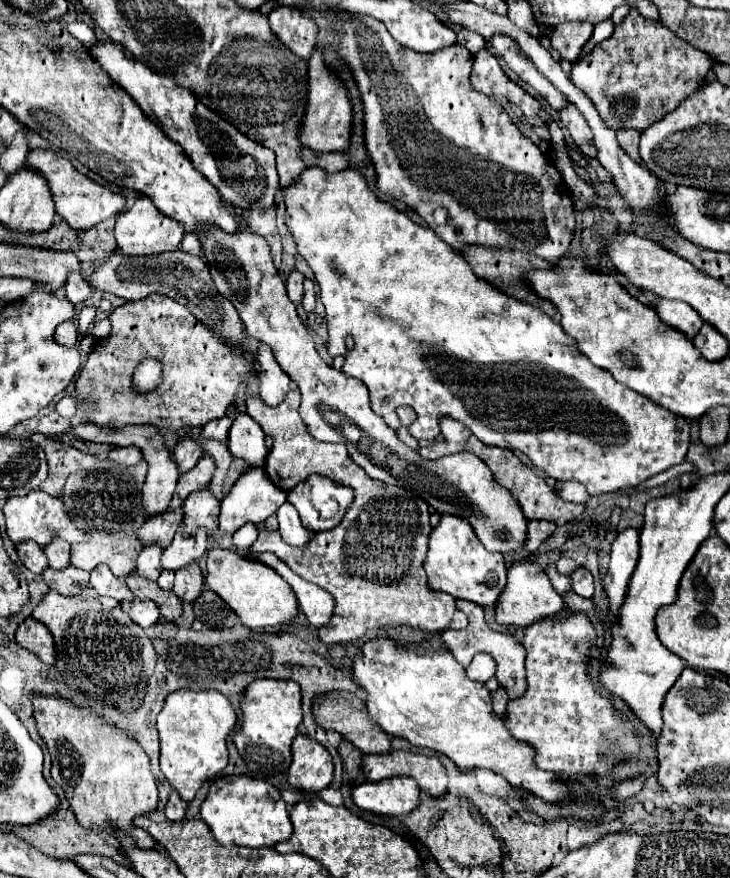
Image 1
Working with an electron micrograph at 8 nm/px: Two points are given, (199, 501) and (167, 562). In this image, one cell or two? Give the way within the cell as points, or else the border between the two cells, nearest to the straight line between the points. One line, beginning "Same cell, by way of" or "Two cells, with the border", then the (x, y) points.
Two cells, with the border (180, 529), (182, 529), (182, 535), (193, 537), (196, 536), (196, 533), (198, 533), (198, 531), (204, 530), (207, 531), (208, 535), (210, 536)

